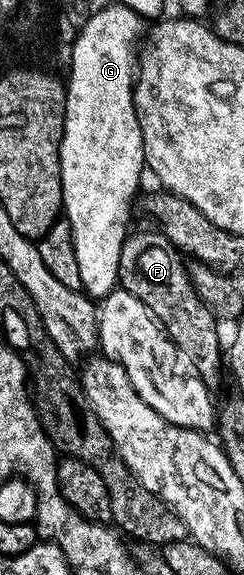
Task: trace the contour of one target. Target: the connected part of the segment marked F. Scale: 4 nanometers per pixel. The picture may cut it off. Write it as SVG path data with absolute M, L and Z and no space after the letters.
M158 231L139 232L136 244L124 243L119 259L119 284L128 291L153 315L177 347L197 366L197 374L207 383L208 389L215 390L219 375L225 372L225 348L219 345L217 317L197 298L190 278L187 277L185 260L176 249L160 242Z

